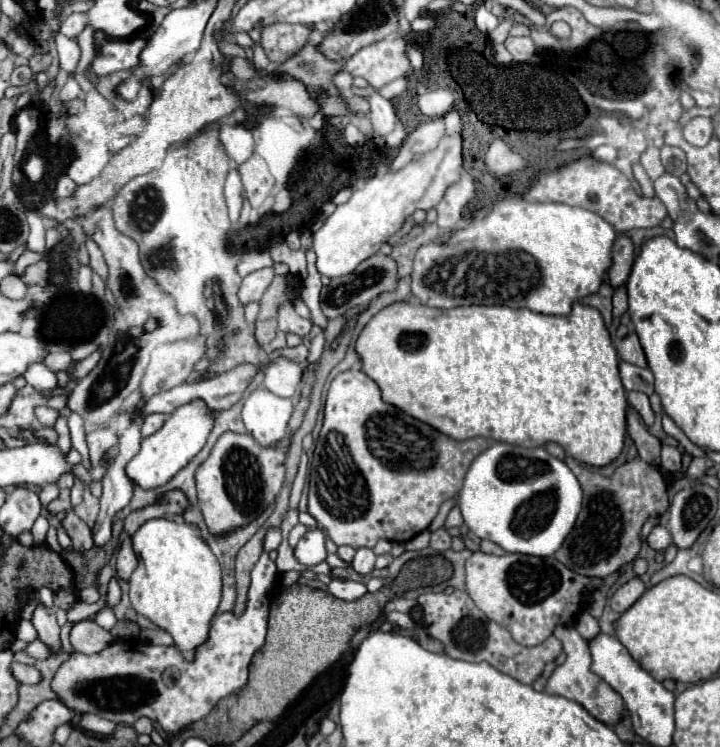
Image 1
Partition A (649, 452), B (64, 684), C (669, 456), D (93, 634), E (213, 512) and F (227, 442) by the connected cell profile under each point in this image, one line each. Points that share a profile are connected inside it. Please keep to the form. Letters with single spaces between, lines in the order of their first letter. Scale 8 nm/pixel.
A
B
C
D
E F

